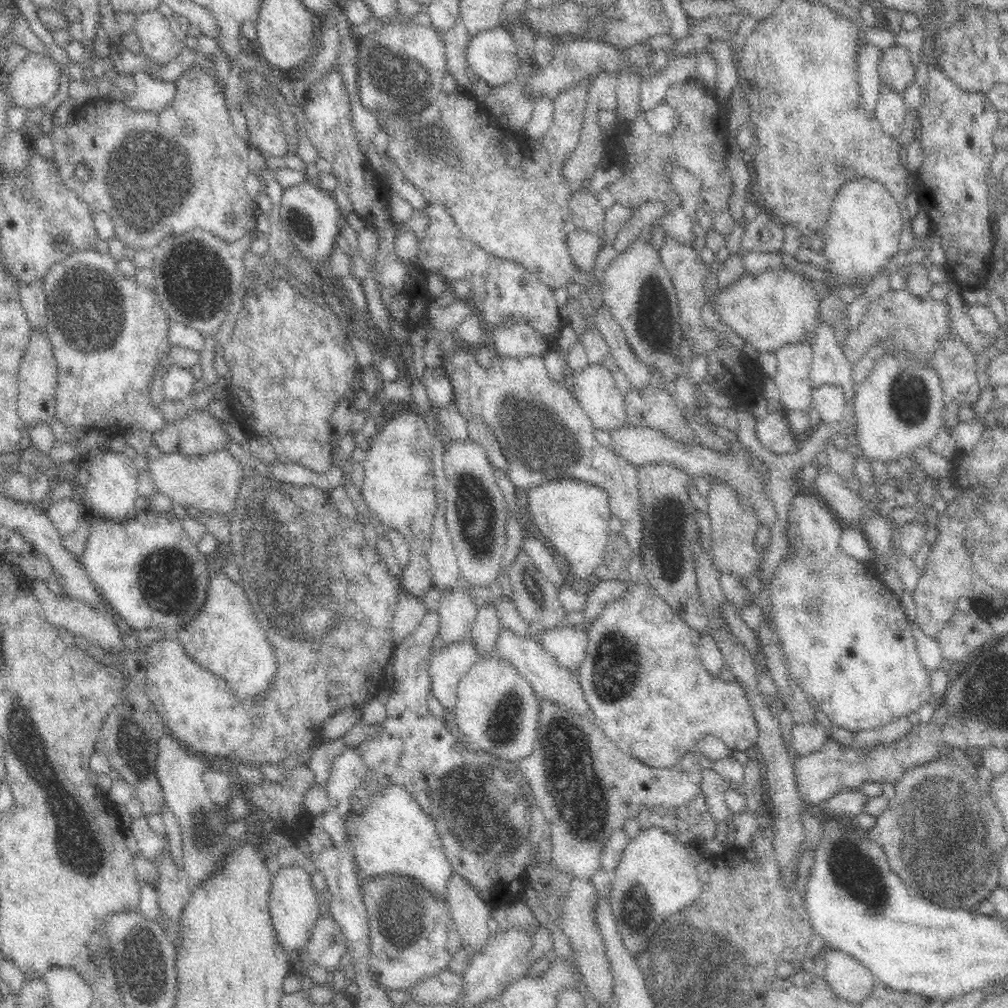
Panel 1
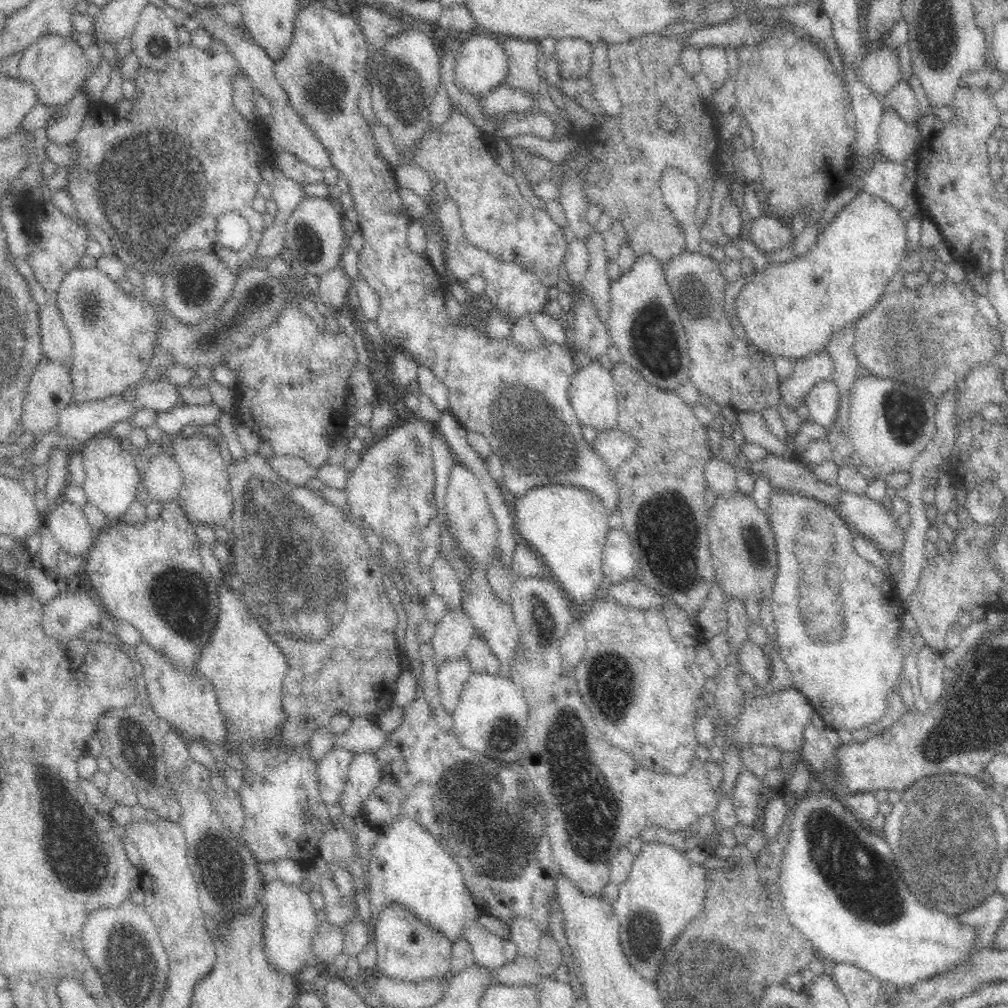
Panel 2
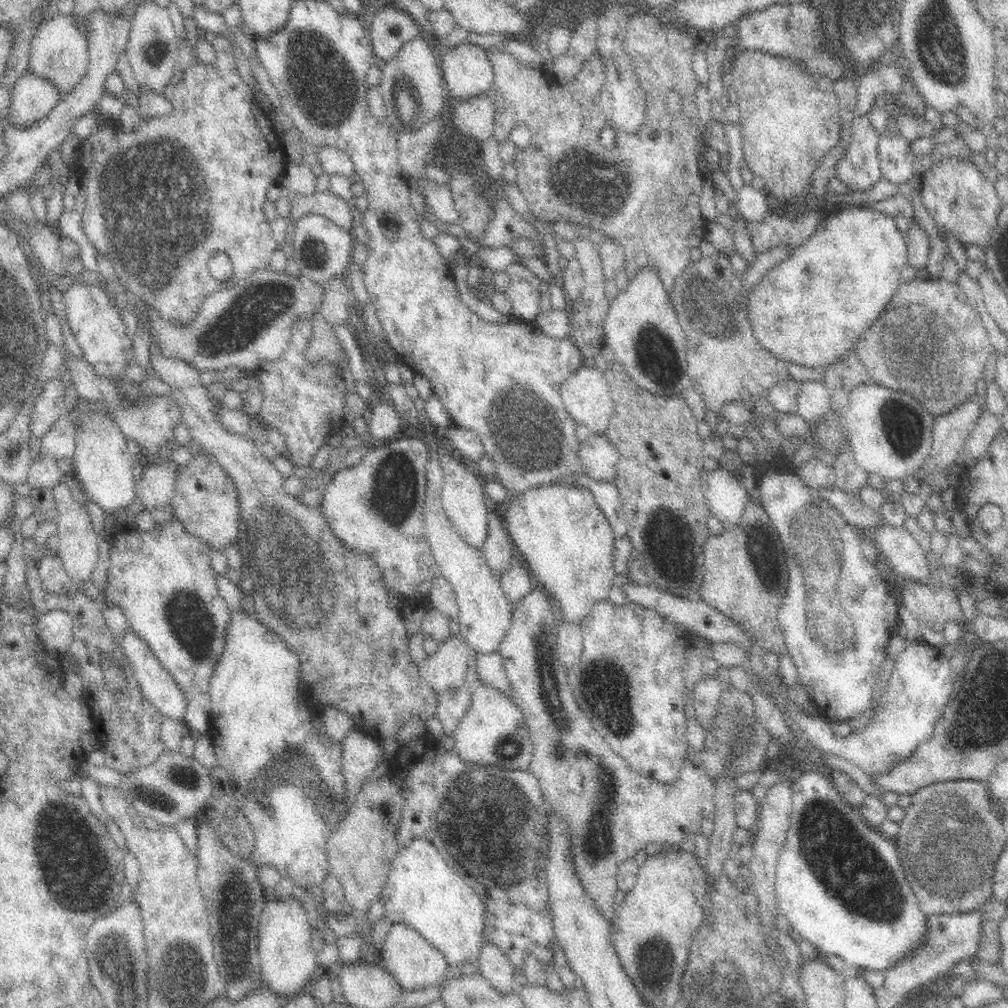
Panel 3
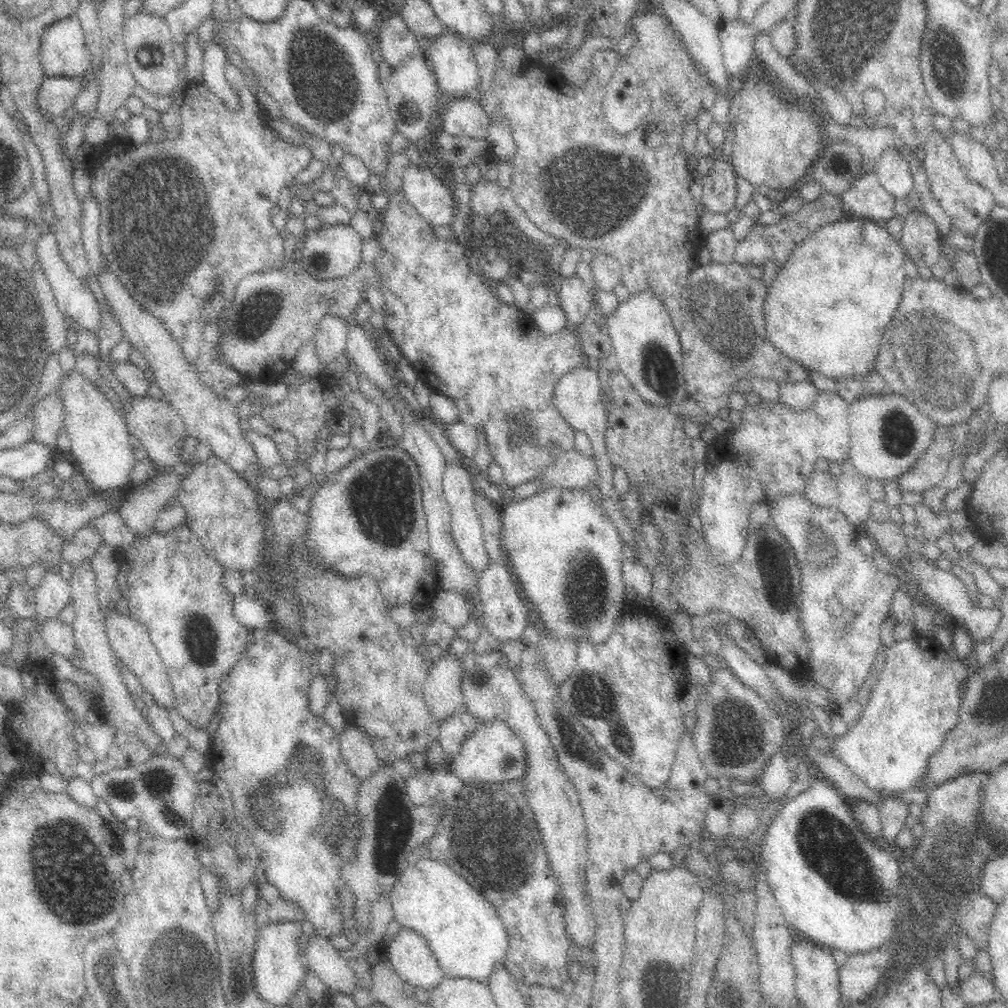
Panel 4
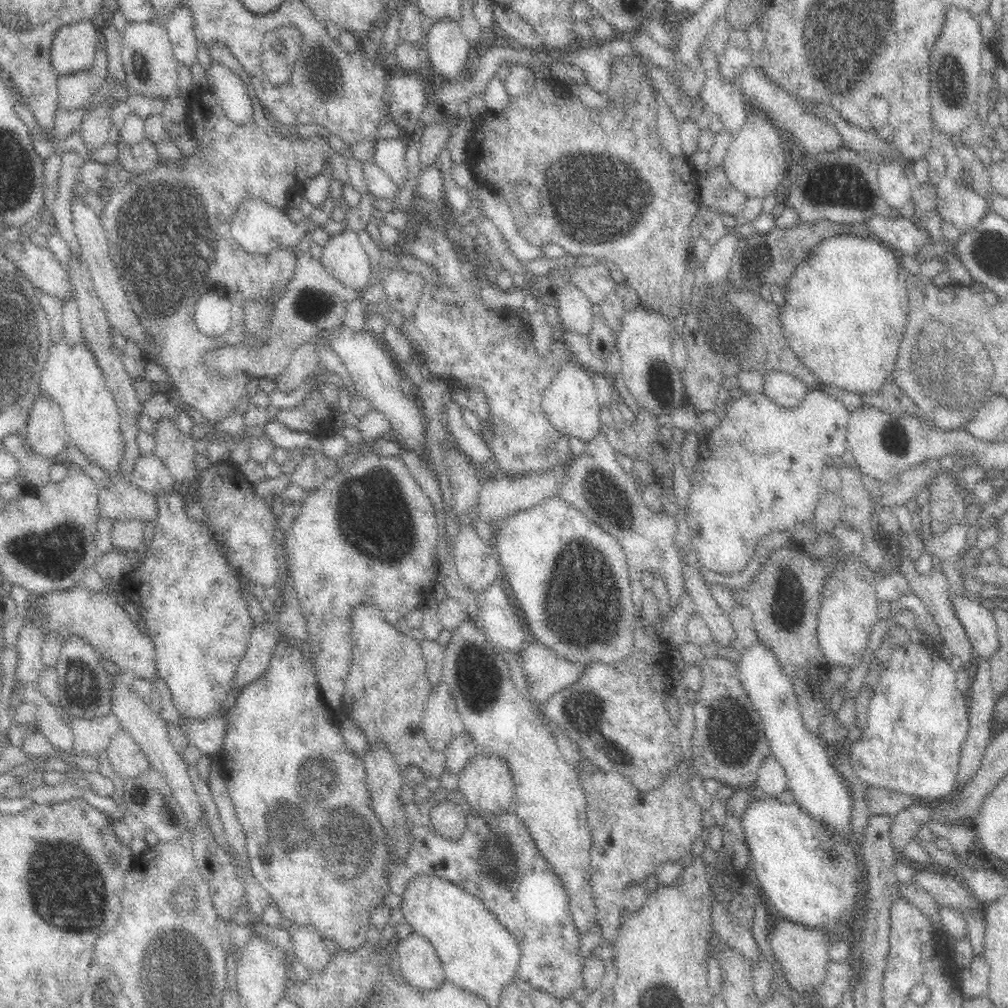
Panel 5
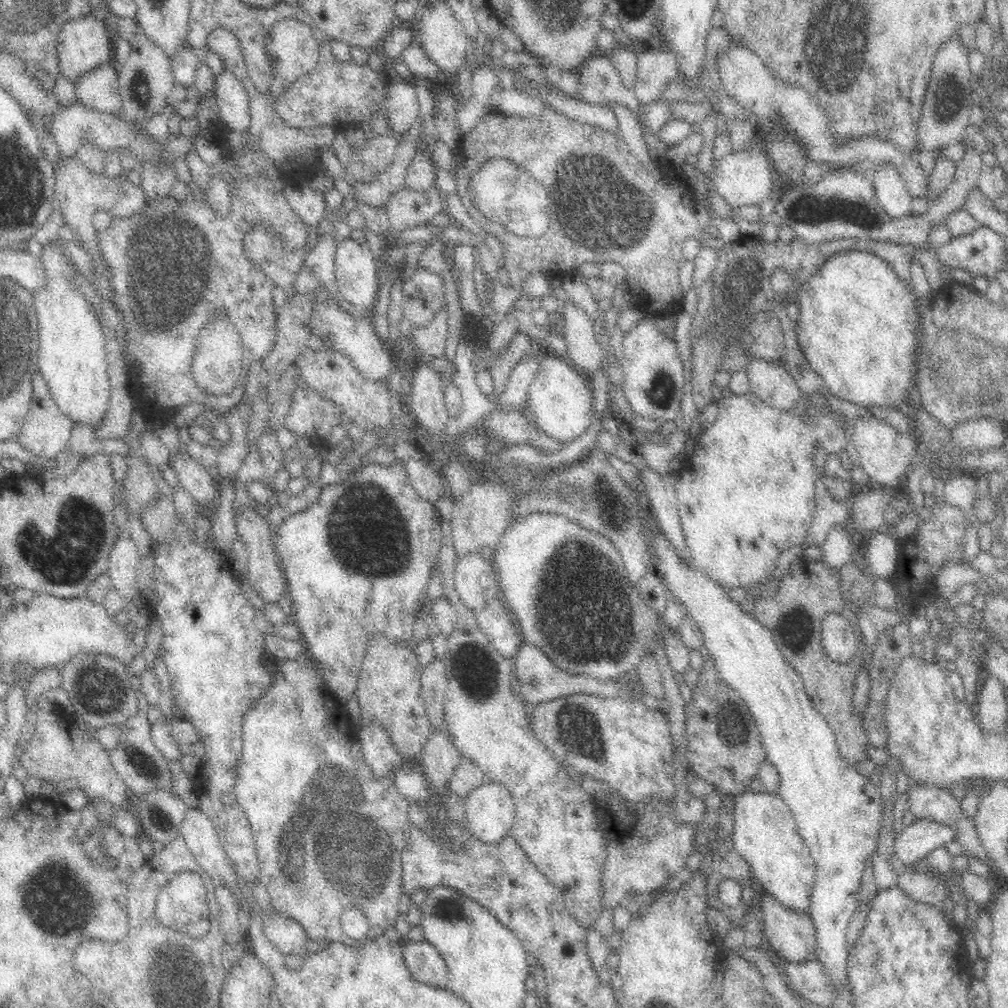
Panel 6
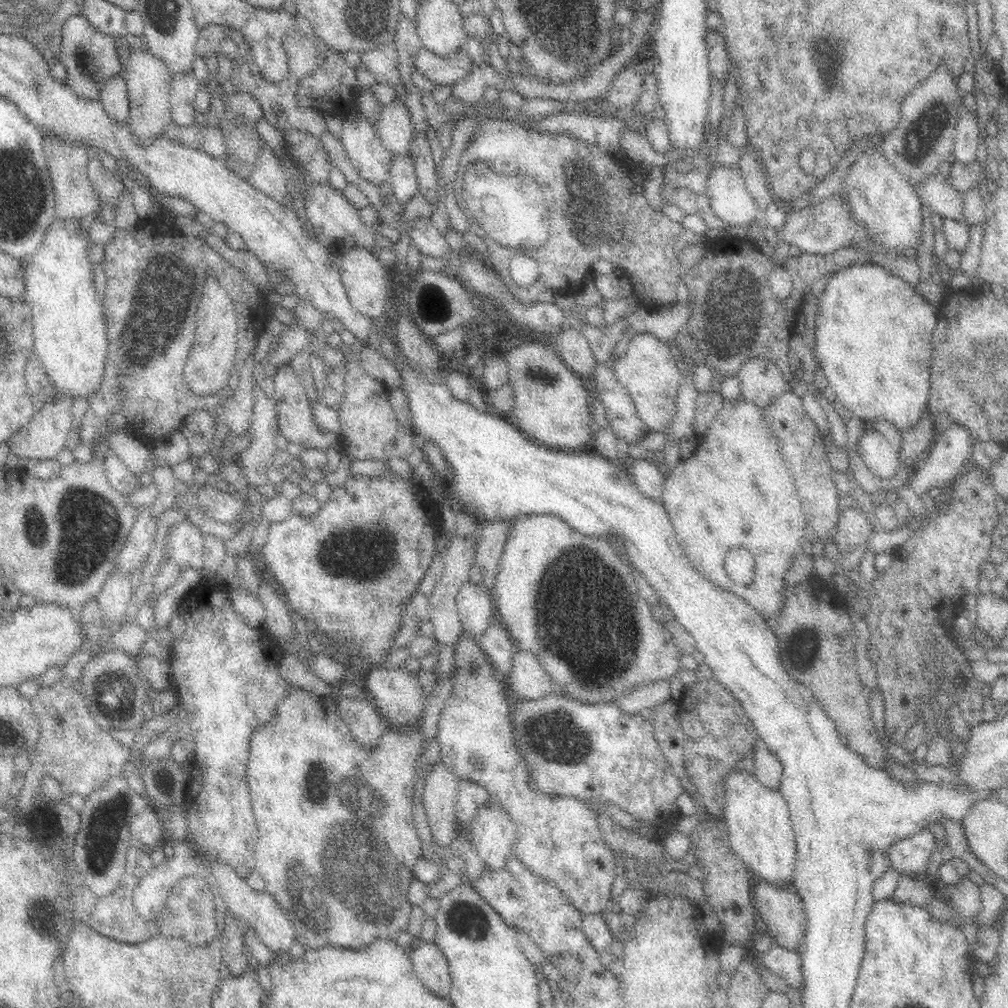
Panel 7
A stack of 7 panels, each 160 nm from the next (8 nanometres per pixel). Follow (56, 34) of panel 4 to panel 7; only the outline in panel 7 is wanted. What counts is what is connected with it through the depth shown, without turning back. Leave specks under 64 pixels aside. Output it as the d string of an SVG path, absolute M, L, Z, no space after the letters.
M75 14L64 23L59 61L67 70L65 83L80 98L99 101L103 84L123 74L115 41L111 36L96 31L83 14Z

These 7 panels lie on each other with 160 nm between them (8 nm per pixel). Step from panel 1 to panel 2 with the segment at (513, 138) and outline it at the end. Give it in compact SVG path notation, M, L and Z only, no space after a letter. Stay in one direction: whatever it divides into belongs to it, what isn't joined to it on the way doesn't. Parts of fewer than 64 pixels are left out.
M453 110L450 113L449 119L446 121L446 124L442 126L442 130L436 132L428 131L428 134L426 134L426 136L423 136L422 148L420 148L420 152L416 154L416 157L418 157L416 158L416 166L424 168L424 170L426 170L426 172L430 176L432 182L441 181L447 185L447 196L450 196L450 198L454 198L455 202L458 204L461 229L463 230L463 235L466 239L469 240L470 243L476 246L476 248L479 248L480 250L491 254L492 256L494 256L494 258L497 258L498 260L521 264L523 268L526 268L534 273L534 275L536 275L536 277L546 287L554 287L557 284L557 280L560 278L558 268L560 266L560 263L563 262L563 256L567 252L567 244L563 234L565 228L562 228L560 225L554 223L554 221L550 219L550 216L547 214L546 211L543 212L542 210L536 210L536 208L532 208L532 206L530 206L530 204L528 204L528 202L526 202L526 200L522 198L522 196L520 195L520 190L516 185L515 178L513 176L508 176L508 174L505 174L501 166L497 162L494 162L494 160L492 160L490 156L488 156L487 144L495 144L497 139L497 137L491 137L488 135L489 134L484 134L483 132L478 130L478 128L476 128L476 126L472 124L470 119L468 119L467 115L460 114L458 113L458 111Z

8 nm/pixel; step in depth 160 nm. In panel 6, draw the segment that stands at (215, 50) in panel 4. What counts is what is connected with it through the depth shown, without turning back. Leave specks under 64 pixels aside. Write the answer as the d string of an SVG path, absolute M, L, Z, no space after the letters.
M228 68L215 80L215 95L218 101L219 118L236 133L245 133L250 128L251 114L243 78Z

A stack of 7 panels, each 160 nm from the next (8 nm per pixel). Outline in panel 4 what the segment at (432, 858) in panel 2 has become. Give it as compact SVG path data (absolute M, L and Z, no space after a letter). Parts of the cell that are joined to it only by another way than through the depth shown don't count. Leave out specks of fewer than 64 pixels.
M422 859L418 862L415 862L413 865L408 865L401 872L401 875L398 876L397 881L394 883L394 886L391 888L387 895L390 899L392 907L394 908L395 928L401 927L412 929L418 932L420 935L424 936L424 938L427 940L430 950L434 953L434 956L436 957L436 960L438 961L444 976L452 979L464 978L468 980L475 980L476 982L480 982L488 986L489 980L491 979L491 974L498 967L506 968L505 962L509 953L509 936L507 935L502 919L498 916L498 913L495 912L495 909L490 905L488 899L486 899L484 895L480 894L480 892L476 892L476 890L472 888L472 885L468 884L468 881L462 880L460 875L456 874L454 869L448 867L448 865L444 865L444 863L438 863L428 859Z

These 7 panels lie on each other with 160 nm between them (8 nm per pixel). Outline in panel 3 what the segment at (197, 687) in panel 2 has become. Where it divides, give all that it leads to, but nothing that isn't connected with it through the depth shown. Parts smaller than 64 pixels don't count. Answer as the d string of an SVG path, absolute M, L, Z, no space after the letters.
M129 628L129 630L126 630L125 636L118 641L118 644L124 650L125 660L123 664L131 670L131 674L135 677L144 698L152 703L163 717L166 716L176 720L183 719L184 710L186 710L186 697L180 691L178 684L162 668L159 660L150 651L146 642Z

